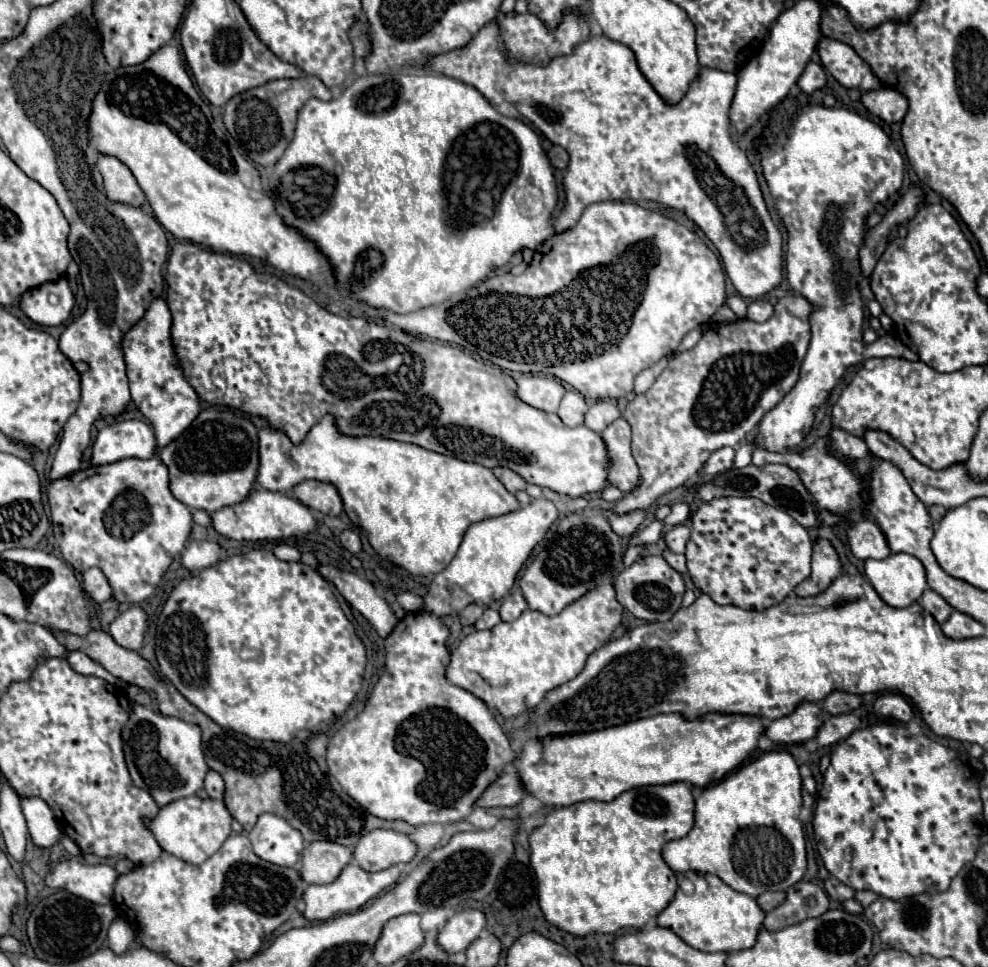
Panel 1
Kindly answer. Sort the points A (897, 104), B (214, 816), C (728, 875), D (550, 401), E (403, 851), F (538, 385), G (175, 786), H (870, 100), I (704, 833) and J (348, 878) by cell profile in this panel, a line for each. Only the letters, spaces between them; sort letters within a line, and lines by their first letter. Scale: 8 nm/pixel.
A H
B
C I
D F
E
G
J

